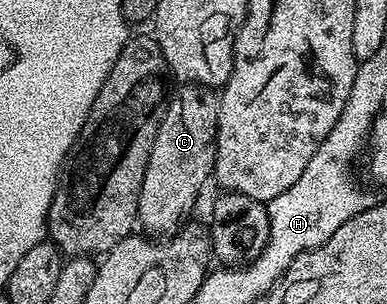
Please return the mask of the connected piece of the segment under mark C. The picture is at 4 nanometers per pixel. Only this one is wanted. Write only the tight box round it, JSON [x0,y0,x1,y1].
[137,83,219,239]

